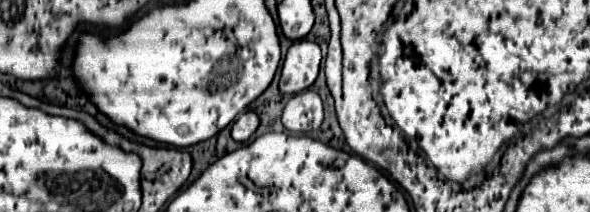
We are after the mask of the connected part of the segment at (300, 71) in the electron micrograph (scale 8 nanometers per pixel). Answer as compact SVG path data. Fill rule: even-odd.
M297 40L287 50L279 88L283 94L295 94L309 88L321 64L321 48L311 40Z

